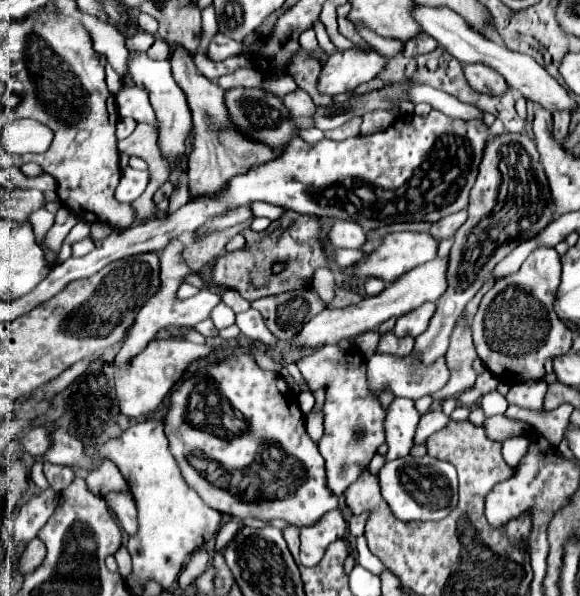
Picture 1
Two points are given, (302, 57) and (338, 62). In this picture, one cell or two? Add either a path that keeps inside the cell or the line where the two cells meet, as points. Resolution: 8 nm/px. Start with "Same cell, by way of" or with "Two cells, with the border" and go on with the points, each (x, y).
Two cells, with the border (323, 59), (322, 68), (320, 68), (318, 90), (334, 98)

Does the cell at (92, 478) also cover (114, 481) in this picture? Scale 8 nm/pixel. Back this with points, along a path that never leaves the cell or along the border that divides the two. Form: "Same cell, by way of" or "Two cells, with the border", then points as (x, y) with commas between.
Same cell, by way of (103, 480)

